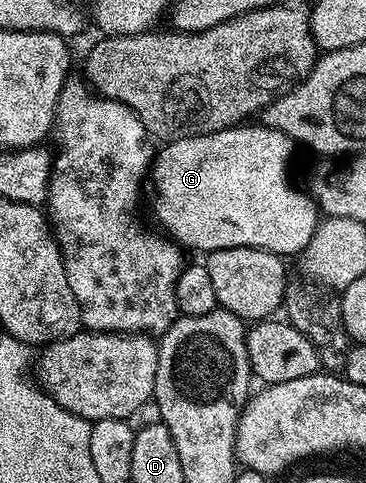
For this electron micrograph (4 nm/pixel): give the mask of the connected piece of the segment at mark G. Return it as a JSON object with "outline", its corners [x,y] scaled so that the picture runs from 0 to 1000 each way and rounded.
{"outline":[[[691,257],[451,294],[443,311],[437,304],[426,313],[413,337],[418,443],[443,468],[437,474],[508,520],[683,509],[738,518],[743,526],[811,530],[866,478],[872,437],[852,408],[831,391],[809,393],[790,371],[790,333],[806,308],[801,288],[721,257],[680,259]]]}

